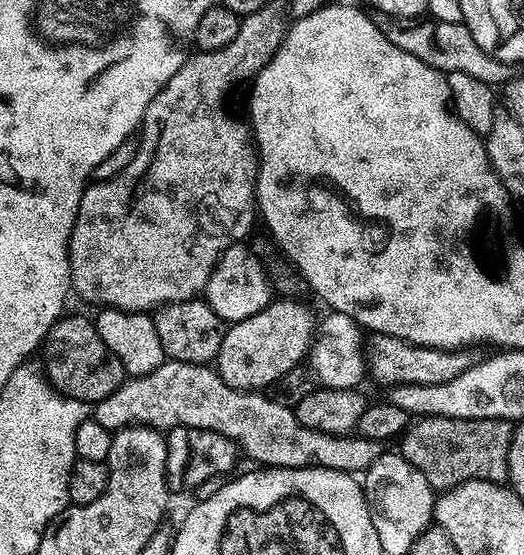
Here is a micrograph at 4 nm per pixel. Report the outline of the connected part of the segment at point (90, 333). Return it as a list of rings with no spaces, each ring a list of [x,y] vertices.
[[[82,314],[59,318],[56,325],[50,329],[48,346],[54,349],[50,366],[48,362],[48,377],[61,394],[67,394],[70,398],[97,404],[100,400],[112,396],[112,392],[116,392],[116,388],[120,388],[128,377],[120,360],[116,360],[104,340],[100,340],[100,332],[96,332],[93,321]]]

